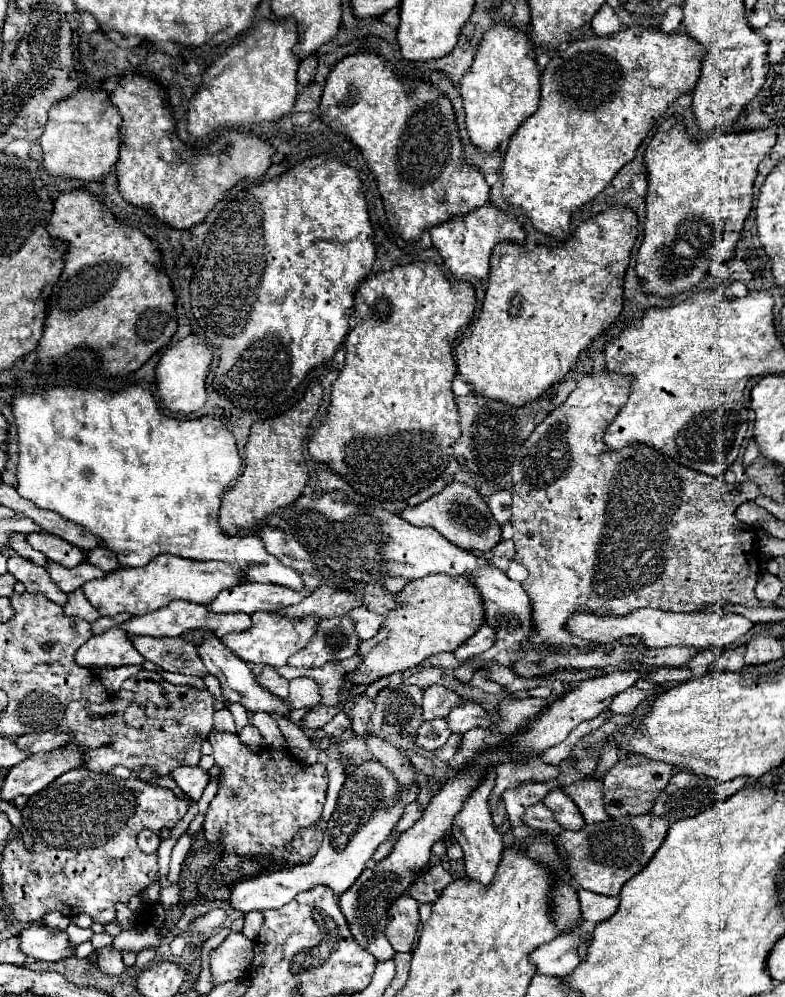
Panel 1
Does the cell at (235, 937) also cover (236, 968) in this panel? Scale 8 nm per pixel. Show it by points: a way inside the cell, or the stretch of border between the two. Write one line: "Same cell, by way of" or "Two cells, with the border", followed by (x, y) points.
Same cell, by way of (239, 953)

